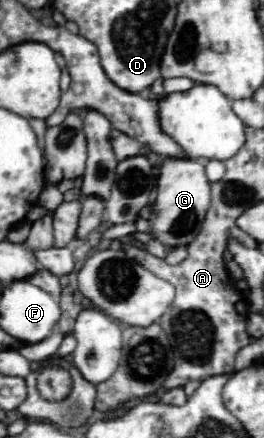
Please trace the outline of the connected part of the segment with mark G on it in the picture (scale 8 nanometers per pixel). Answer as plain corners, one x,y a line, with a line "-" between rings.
202,159
164,161
158,179
158,193
150,215
152,235
168,249
188,247
200,233
206,213
210,209
210,183
204,173

